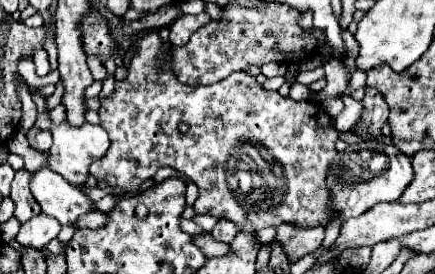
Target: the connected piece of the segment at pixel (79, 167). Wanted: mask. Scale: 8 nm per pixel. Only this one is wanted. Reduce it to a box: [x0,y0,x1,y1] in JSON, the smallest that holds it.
[33,91,109,187]

